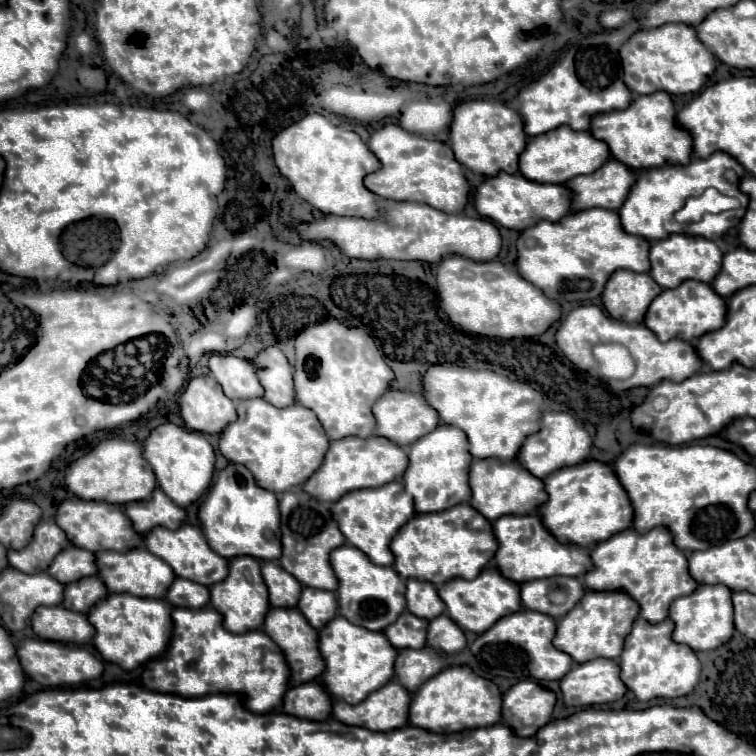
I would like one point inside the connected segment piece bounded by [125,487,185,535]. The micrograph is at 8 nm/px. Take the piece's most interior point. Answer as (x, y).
(158, 511)

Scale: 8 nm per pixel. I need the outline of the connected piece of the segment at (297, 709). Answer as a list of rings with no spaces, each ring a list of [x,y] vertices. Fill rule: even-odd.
[[[309,681],[285,693],[281,711],[309,721],[325,721],[331,715],[331,697],[319,681]]]

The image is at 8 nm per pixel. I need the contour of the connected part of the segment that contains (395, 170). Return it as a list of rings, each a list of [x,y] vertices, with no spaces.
[[[385,125],[377,129],[369,139],[371,153],[379,159],[381,167],[363,179],[363,185],[383,199],[427,203],[433,209],[461,213],[467,203],[469,185],[463,175],[463,167],[455,161],[449,145],[423,139],[415,133],[401,129],[399,125]]]

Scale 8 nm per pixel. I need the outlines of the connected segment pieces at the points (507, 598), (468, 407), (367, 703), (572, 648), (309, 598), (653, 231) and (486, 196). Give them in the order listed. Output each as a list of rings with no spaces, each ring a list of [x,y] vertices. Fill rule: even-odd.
[[[495,567],[483,569],[481,575],[477,575],[473,581],[469,579],[451,579],[443,585],[437,587],[437,593],[441,597],[441,601],[447,607],[447,615],[465,631],[471,633],[483,633],[487,631],[497,619],[517,613],[523,609],[521,599],[519,599],[519,585],[501,577],[501,573]]]
[[[443,363],[443,365],[429,367],[427,373],[423,375],[421,385],[423,385],[423,395],[427,403],[439,413],[441,423],[453,425],[465,431],[469,441],[469,453],[475,459],[501,459],[503,463],[509,463],[517,457],[523,439],[539,429],[543,397],[529,383],[511,381],[493,371],[475,371],[471,367],[457,367],[457,365]]]
[[[389,681],[359,705],[335,701],[333,717],[345,725],[365,727],[371,731],[393,731],[407,725],[409,701],[411,695],[397,681]]]
[[[587,591],[583,599],[577,603],[577,607],[573,607],[569,615],[559,619],[553,645],[559,651],[571,655],[577,663],[587,663],[589,659],[597,659],[601,655],[605,655],[605,659],[617,659],[623,651],[623,641],[629,635],[637,613],[639,613],[637,603],[625,593]]]
[[[305,587],[297,603],[297,609],[303,613],[303,617],[309,621],[313,629],[321,629],[337,615],[337,599],[331,591]]]
[[[717,151],[717,153],[713,153],[707,159],[693,159],[689,165],[667,165],[667,167],[655,167],[655,169],[641,171],[637,175],[637,181],[633,183],[633,187],[631,187],[625,203],[619,209],[621,225],[623,225],[623,229],[627,233],[643,237],[647,241],[665,239],[671,233],[699,235],[699,237],[715,241],[717,237],[721,237],[731,227],[737,227],[739,221],[741,221],[741,217],[745,215],[749,197],[739,191],[739,181],[741,181],[743,175],[745,175],[745,169],[731,155],[727,155],[723,151]],[[707,187],[719,189],[719,193],[723,193],[727,197],[739,199],[741,207],[735,209],[735,211],[721,213],[721,215],[705,215],[697,223],[689,223],[689,225],[677,223],[675,221],[675,211],[679,211],[689,197],[701,195]]]
[[[499,173],[491,179],[485,179],[477,189],[475,189],[475,209],[481,217],[495,221],[501,227],[523,231],[541,219],[547,221],[559,221],[571,211],[571,193],[563,185],[551,185],[551,183],[533,183],[525,179],[523,175],[515,173]]]

